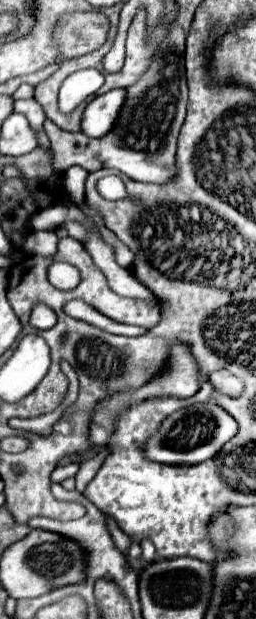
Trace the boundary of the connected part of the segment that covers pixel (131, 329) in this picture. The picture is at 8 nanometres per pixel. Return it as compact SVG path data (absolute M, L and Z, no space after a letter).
M73 299L69 303L63 305L63 311L65 314L71 317L77 317L77 319L83 319L103 331L109 331L109 333L117 333L117 335L127 335L127 337L137 337L137 335L143 335L147 329L145 327L137 327L137 325L125 325L125 323L119 323L119 321L113 321L109 317L105 317L103 313L99 313L95 307L87 305L85 301L79 301L79 299Z

